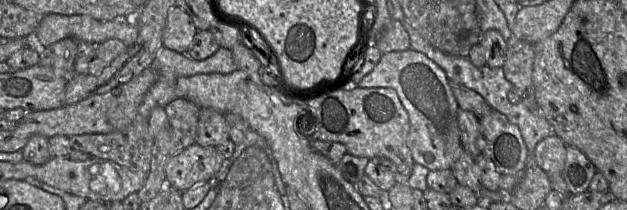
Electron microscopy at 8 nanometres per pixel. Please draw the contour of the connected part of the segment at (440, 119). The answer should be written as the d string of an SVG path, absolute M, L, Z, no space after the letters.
M411 49L383 53L377 65L359 82L358 87L394 89L408 114L410 124L408 146L414 162L423 165L430 171L453 168L464 152L458 125L459 106L450 88L450 81L443 69L436 63L423 53Z

